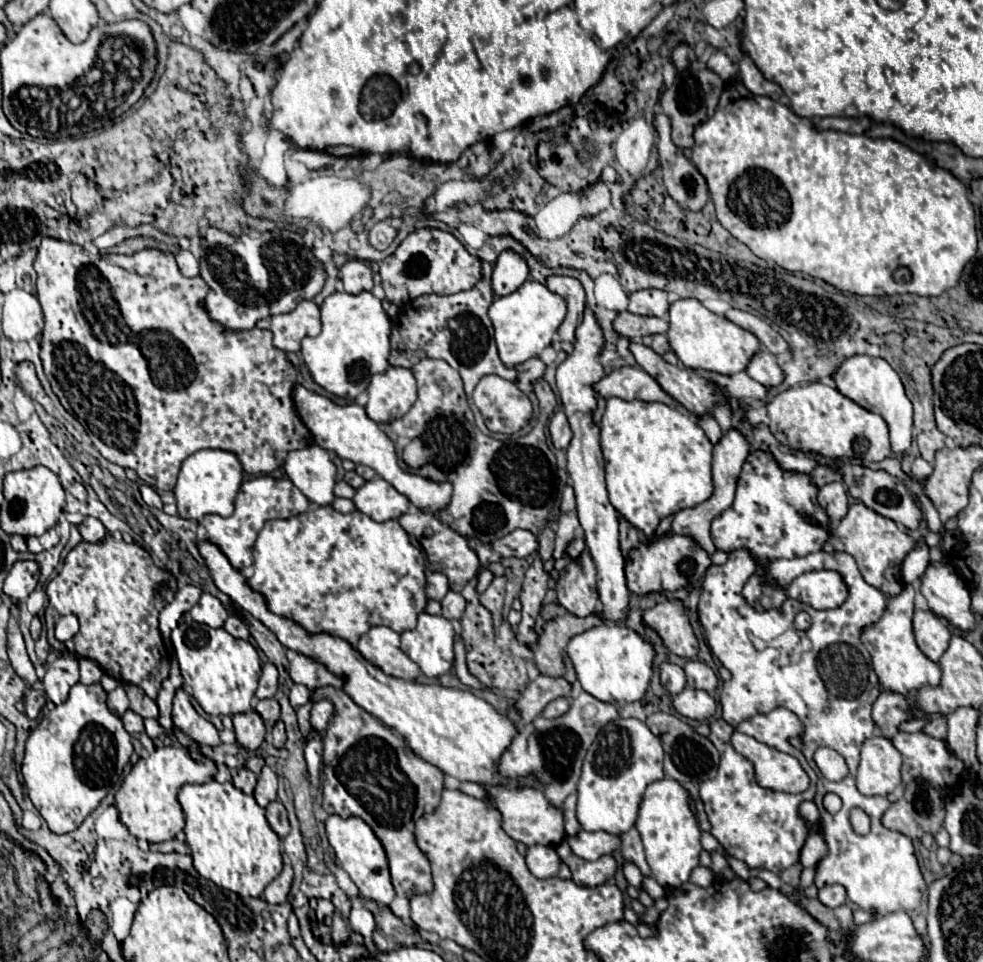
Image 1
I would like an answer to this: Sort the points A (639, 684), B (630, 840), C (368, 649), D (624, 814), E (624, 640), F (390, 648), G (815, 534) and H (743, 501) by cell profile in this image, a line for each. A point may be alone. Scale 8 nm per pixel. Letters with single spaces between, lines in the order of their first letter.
A E
B
C F
D
G H

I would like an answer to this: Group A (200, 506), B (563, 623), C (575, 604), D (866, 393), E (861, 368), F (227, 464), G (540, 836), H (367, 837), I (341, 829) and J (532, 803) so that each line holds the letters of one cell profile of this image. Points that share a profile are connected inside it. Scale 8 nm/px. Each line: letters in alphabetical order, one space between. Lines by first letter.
A F
B
C
D E
G J
H I

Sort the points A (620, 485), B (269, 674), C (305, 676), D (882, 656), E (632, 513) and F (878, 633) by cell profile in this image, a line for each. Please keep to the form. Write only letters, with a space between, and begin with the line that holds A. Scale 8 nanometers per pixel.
A E
B
C
D F

